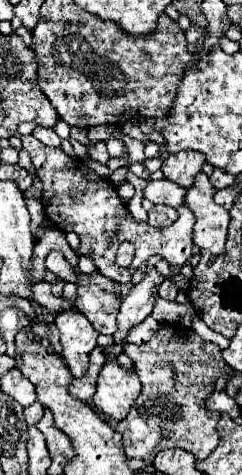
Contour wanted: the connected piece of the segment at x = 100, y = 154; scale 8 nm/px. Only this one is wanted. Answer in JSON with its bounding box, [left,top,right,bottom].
[88,141,110,163]

